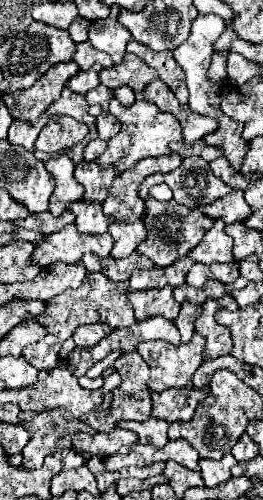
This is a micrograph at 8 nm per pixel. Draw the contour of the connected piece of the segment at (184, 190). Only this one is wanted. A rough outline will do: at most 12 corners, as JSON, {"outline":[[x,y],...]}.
{"outline":[[200,156],[184,158],[168,174],[148,176],[140,198],[166,182],[188,208],[214,202],[232,190]]}

